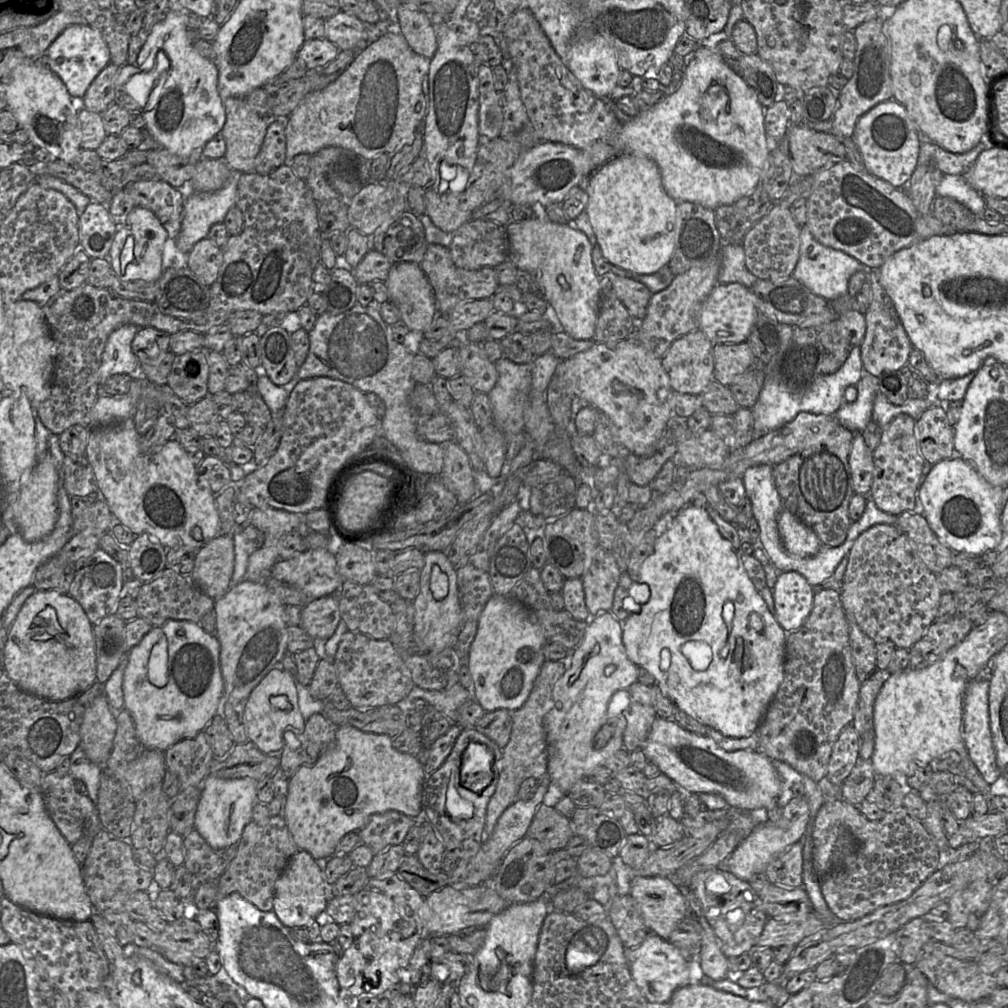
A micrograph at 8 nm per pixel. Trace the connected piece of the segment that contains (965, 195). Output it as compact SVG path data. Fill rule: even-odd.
M942 175L936 187L936 196L956 200L977 217L982 217L986 209L983 195L973 189L962 175Z

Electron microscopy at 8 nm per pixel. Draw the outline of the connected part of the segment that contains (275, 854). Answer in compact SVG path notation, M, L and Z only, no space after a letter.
M282 815L272 816L266 824L251 821L243 830L235 857L217 879L218 896L237 892L261 911L271 911L276 881L298 850Z

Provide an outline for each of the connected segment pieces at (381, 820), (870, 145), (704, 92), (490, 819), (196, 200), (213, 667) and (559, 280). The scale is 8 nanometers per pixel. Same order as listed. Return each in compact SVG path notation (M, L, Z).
M396 811L373 814L358 831L359 840L377 854L392 845L402 844L413 825L414 818Z
M894 99L877 104L858 119L853 134L867 172L895 188L904 188L918 165L922 137L905 107Z
M701 45L689 58L684 59L685 72L678 90L671 95L665 95L652 108L647 111L639 112L636 116L632 117L629 122L622 124L621 138L623 153L634 153L653 160L659 167L665 191L677 202L694 202L715 210L719 206L730 205L750 194L757 185L761 183L761 177L763 176L764 167L770 152L765 132L763 106L759 102L756 92L726 65L721 56L714 50L714 46Z
M545 661L535 680L533 689L526 702L519 709L511 712L512 729L507 745L502 748L502 763L500 776L496 785L496 790L491 796L487 809L484 825L484 832L487 839L491 835L499 817L504 810L517 800L517 791L521 783L531 777L531 769L536 758L546 751L546 732L544 728L544 717L552 707L552 694L557 681L566 672L564 662Z
M231 171L223 188L214 192L186 192L177 249L188 254L200 240L208 238L214 224L223 223L228 210L236 206L238 181L242 172Z
M167 620L161 626L153 626L142 640L127 653L127 656L128 664L123 680L124 709L130 713L135 725L136 736L145 747L164 753L179 741L196 737L199 732L204 731L217 713L222 714L222 706L227 700L224 696L224 681L220 667L220 643L214 634L205 632L199 623L188 620Z
M537 217L511 221L506 226L506 234L509 260L536 278L564 331L576 340L592 340L602 292L592 261L593 246L587 236L572 224L558 224Z

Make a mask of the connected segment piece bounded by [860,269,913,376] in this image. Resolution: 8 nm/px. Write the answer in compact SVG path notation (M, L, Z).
M869 269L866 281L871 285L872 299L867 312L864 314L866 332L860 346L865 374L878 376L884 371L899 371L908 364L913 346L890 297L880 283L878 269Z

